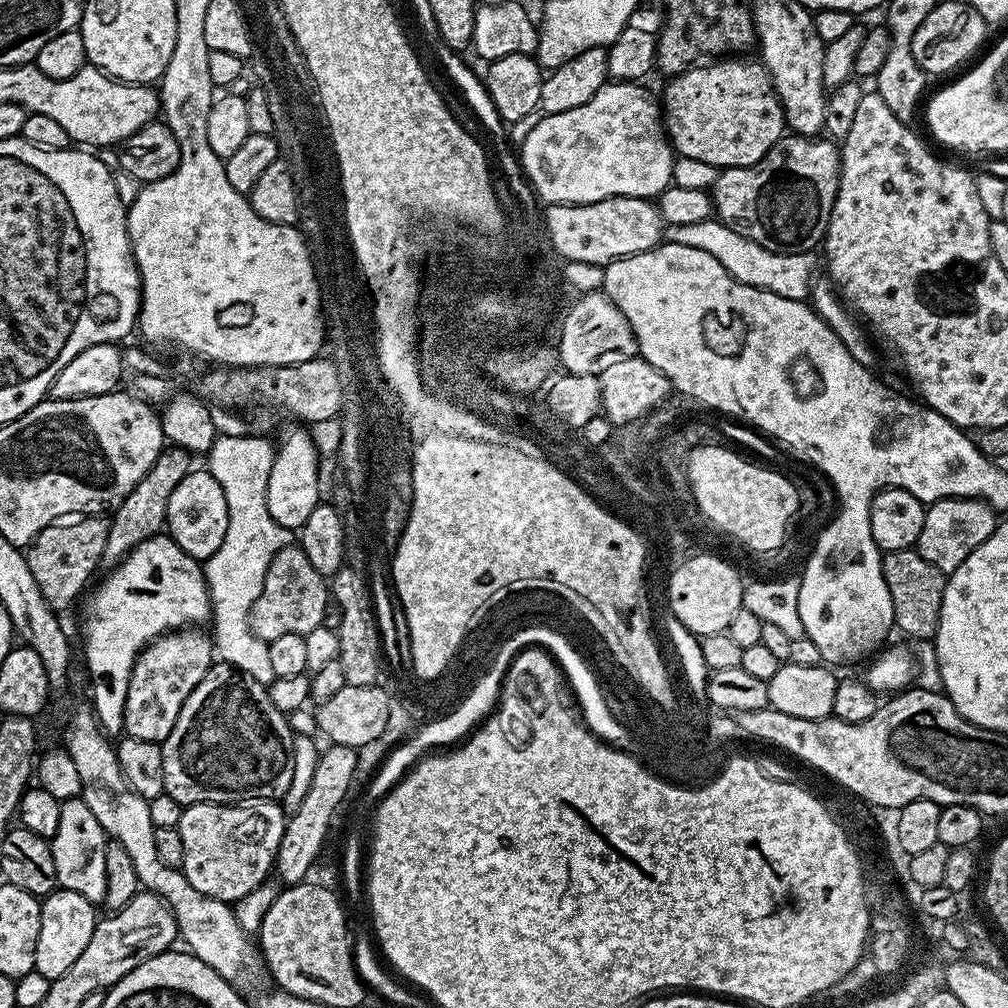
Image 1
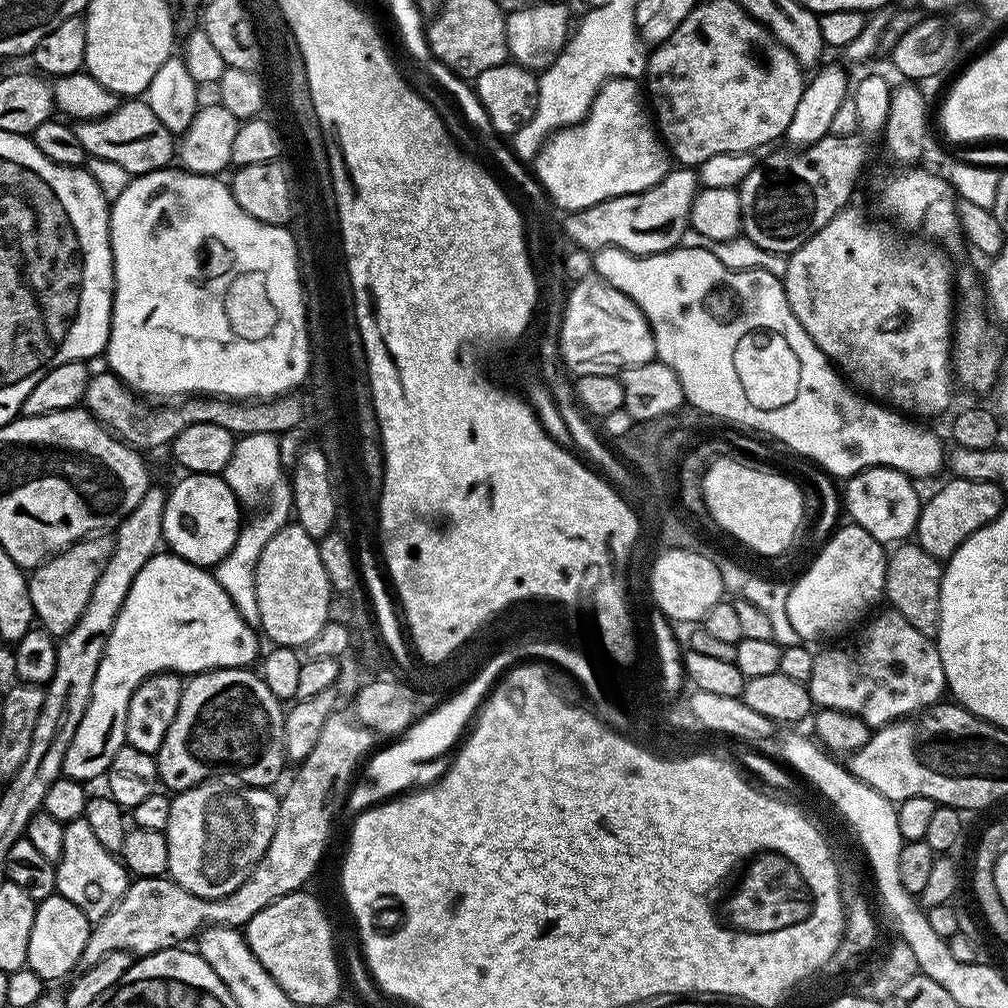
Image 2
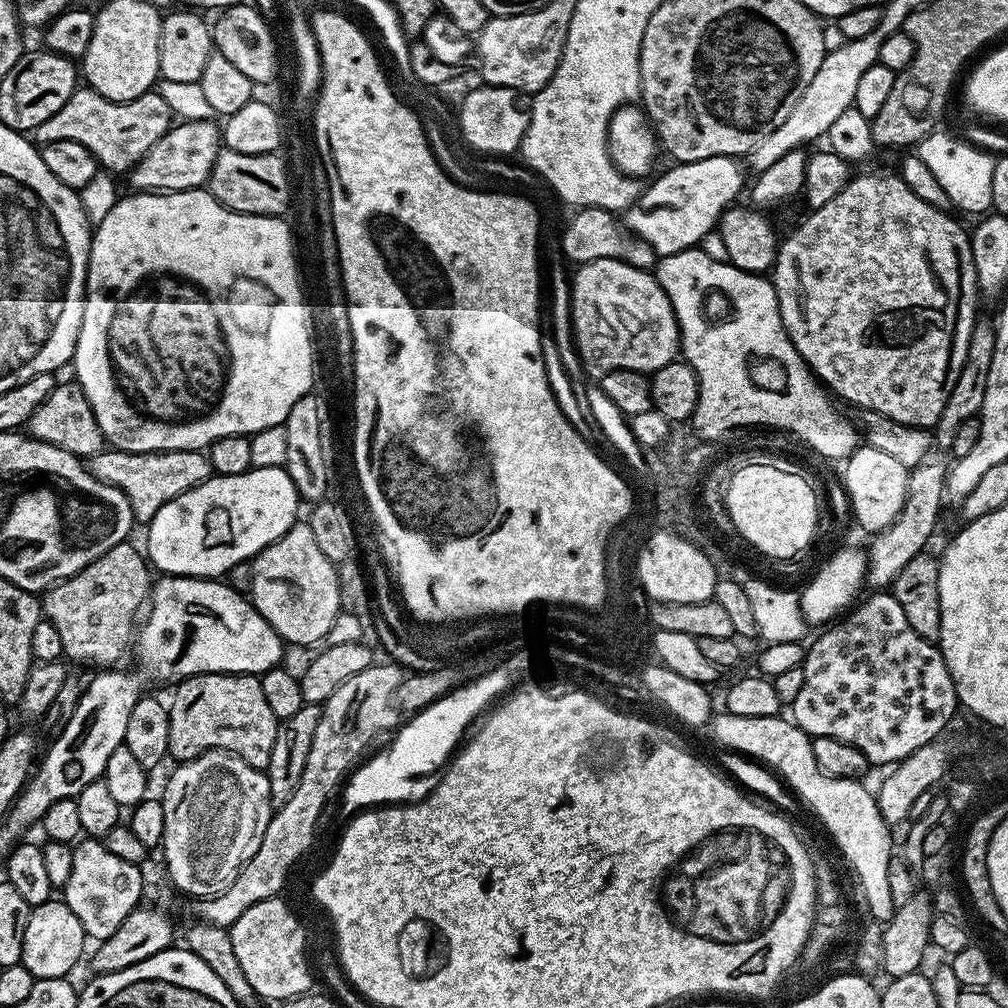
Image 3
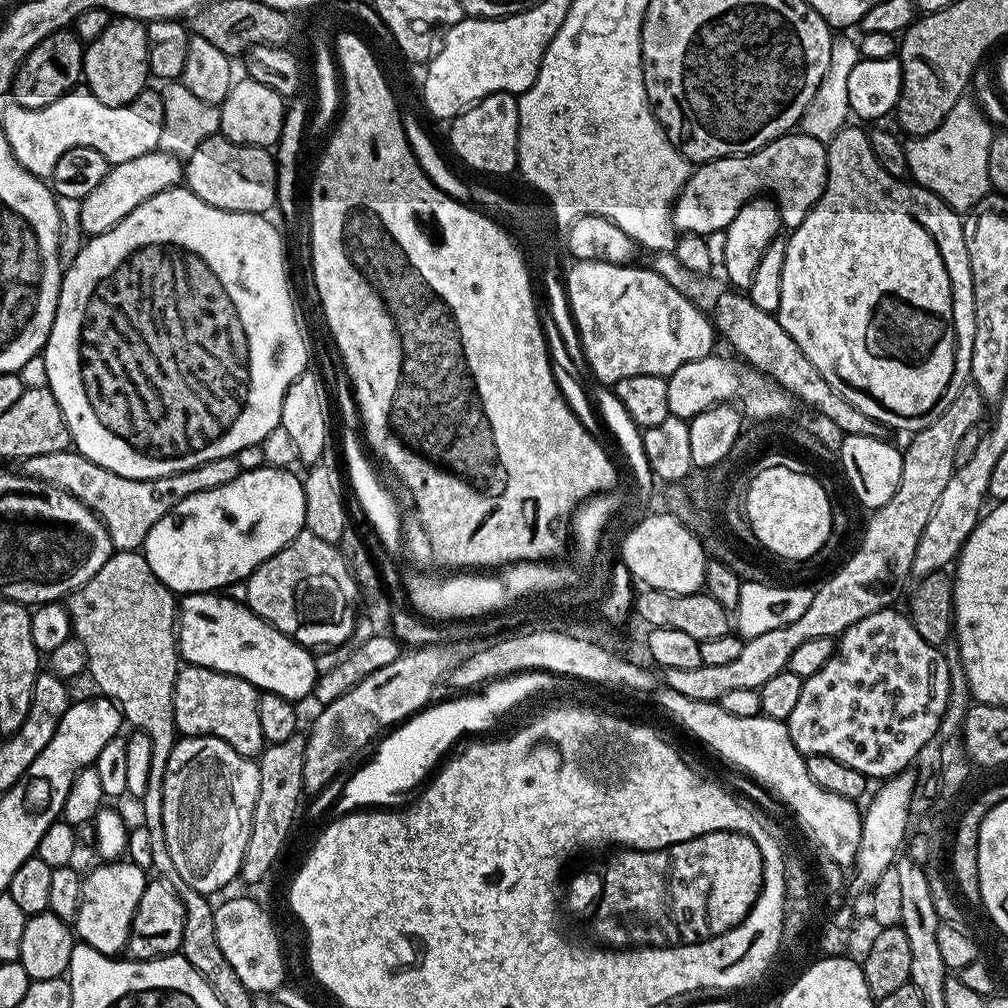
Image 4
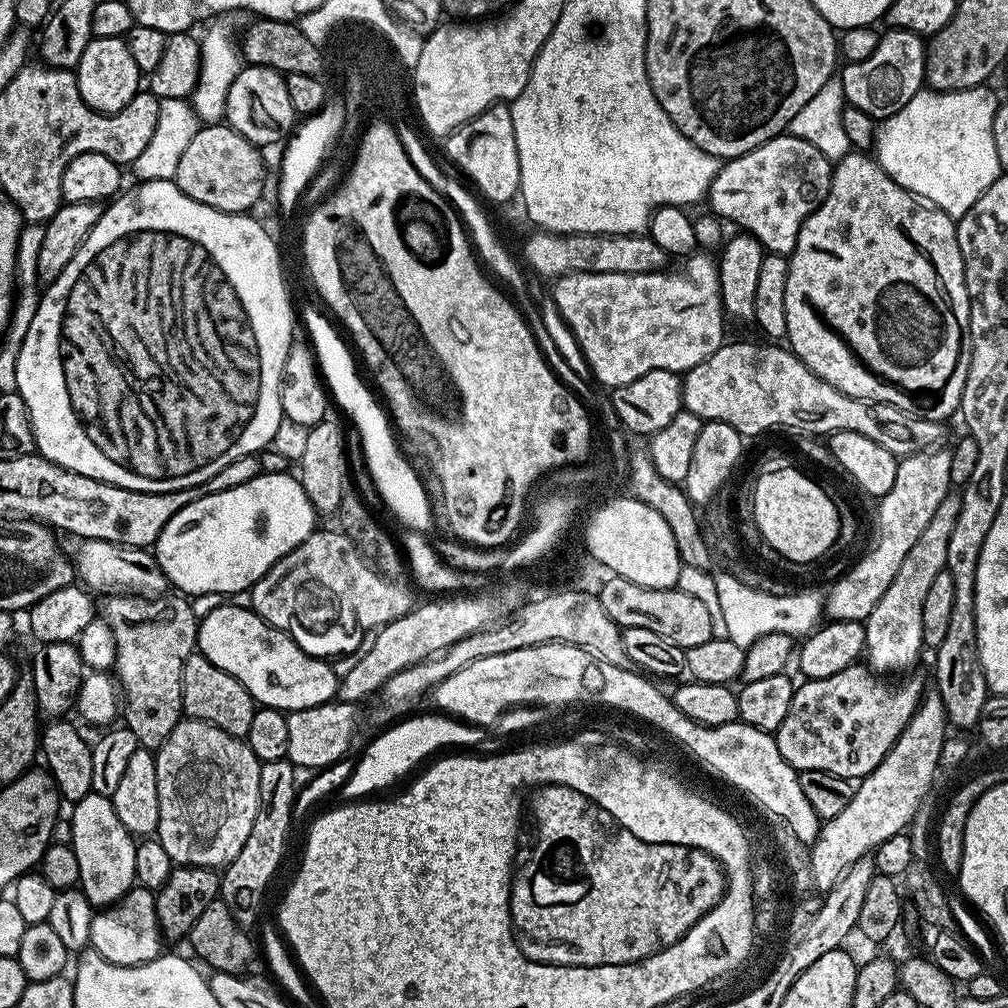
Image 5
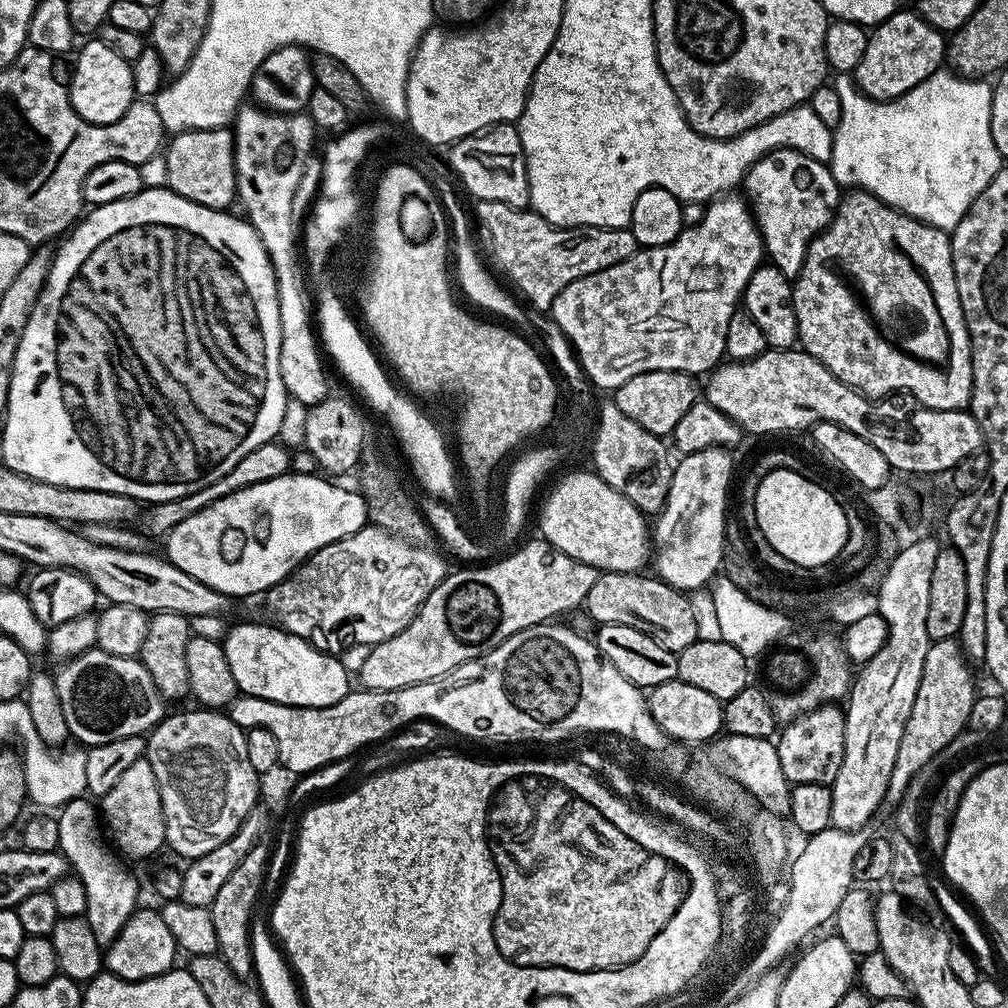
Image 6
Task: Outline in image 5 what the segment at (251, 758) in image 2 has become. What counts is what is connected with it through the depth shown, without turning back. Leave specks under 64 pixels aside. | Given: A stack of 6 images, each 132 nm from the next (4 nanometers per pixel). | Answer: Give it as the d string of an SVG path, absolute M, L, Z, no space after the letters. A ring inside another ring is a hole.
M199 654L190 655L184 660L182 699L182 712L185 717L205 720L226 730L226 734L241 738L247 737L258 707L252 695L233 676L226 674L226 670L218 670L218 666L214 666L205 656Z

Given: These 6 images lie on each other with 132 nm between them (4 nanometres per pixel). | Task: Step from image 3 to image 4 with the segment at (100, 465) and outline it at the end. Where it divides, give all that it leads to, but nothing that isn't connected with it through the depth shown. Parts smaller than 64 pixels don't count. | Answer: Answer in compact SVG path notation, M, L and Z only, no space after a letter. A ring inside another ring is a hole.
M65 450L54 454L42 454L23 461L22 472L25 476L33 476L48 484L58 486L64 492L78 498L96 517L107 526L112 539L113 549L131 552L139 549L144 543L146 534L178 502L190 498L199 492L214 490L218 486L226 486L226 482L234 482L242 469L236 456L214 458L210 462L202 462L202 466L194 466L194 470L182 470L182 474L170 474L166 478L150 478L135 480L122 478L86 458L75 450Z

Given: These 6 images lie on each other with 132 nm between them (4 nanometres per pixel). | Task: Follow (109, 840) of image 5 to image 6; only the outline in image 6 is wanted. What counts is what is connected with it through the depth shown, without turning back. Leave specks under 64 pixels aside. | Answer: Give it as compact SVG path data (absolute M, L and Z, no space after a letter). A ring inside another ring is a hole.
M87 797L72 799L70 803L63 805L58 812L58 838L59 852L71 866L73 873L79 877L86 889L85 920L90 930L94 932L95 941L101 948L107 948L120 932L122 926L128 921L132 913L137 909L138 882L135 876L128 870L127 864L111 847L100 840L98 834L102 832L97 807L90 804Z

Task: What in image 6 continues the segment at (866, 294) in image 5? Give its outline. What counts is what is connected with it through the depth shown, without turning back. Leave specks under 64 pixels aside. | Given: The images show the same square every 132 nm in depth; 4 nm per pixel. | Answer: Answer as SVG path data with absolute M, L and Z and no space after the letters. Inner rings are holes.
M863 190L852 191L856 192L849 196L847 193L841 199L836 208L836 217L819 236L812 239L806 250L802 270L792 286L794 314L797 315L798 308L802 308L802 284L806 284L806 272L818 272L818 260L826 260L826 256L838 256L842 266L858 278L858 282L870 296L870 302L882 324L888 330L896 332L916 354L926 358L940 358L944 352L948 352L950 338L944 338L946 330L942 330L944 326L940 324L928 288L914 274L908 262L886 248L876 236L940 236L945 229L923 224L915 216L908 216L890 207L874 194Z

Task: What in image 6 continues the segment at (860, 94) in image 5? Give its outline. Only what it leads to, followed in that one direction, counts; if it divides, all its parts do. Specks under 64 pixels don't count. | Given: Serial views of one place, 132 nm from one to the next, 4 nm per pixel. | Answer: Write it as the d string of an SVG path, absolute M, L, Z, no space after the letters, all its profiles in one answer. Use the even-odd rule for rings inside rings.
M901 10L868 32L866 54L854 73L856 87L872 100L897 100L926 78L941 71L946 60L946 36L930 26L919 11Z

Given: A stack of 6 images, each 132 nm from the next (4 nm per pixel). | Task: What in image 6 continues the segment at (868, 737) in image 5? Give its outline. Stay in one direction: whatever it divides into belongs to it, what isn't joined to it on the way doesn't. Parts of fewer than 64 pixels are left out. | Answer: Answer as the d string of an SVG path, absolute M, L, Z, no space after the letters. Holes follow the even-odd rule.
M835 703L804 712L783 725L775 741L778 762L782 762L782 774L786 774L789 785L832 785L844 757L844 713Z

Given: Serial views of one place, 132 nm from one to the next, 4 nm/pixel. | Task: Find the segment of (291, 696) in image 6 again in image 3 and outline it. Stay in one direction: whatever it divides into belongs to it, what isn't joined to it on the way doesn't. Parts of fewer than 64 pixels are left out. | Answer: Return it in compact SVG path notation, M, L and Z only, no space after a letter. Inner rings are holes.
M164 574L153 583L150 603L139 625L138 639L134 644L134 656L136 652L137 658L140 659L142 675L179 682L189 676L201 676L204 672L263 674L283 661L280 659L284 656L284 648L286 649L285 641L280 639L270 622L266 622L266 618L258 614L258 610L245 593L237 592L231 583L223 584L224 582L220 578Z

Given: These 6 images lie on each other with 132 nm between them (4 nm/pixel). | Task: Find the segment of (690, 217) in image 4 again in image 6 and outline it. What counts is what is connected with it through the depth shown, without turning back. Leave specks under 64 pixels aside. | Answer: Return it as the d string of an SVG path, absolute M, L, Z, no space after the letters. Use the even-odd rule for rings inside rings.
M775 148L750 166L742 181L743 188L760 227L767 259L782 270L788 280L795 281L810 242L836 217L836 208L842 199L841 185L832 177L831 167L793 148Z

